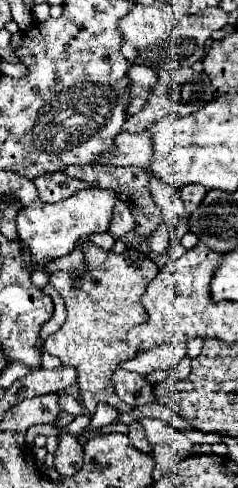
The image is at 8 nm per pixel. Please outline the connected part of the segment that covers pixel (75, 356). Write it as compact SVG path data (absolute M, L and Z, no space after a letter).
M80 242L80 248L84 252L84 268L80 272L58 270L50 274L48 284L64 298L68 316L60 330L46 338L44 352L60 358L64 366L76 368L80 400L92 416L100 402L116 404L110 380L122 360L134 358L134 352L126 344L126 334L136 324L146 322L140 298L148 282L158 274L158 266L134 248L128 248L126 254L114 254L90 242Z

